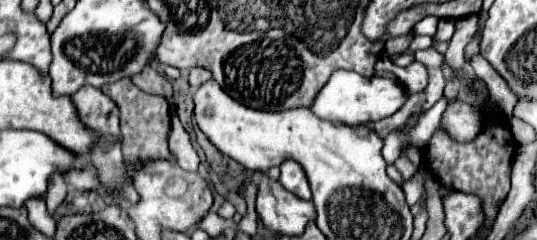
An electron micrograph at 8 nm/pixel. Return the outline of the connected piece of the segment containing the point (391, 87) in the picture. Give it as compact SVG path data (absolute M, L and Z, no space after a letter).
M335 71L327 85L315 97L311 111L325 121L343 121L349 125L379 121L397 113L407 101L405 87L395 77L363 77L355 71Z

